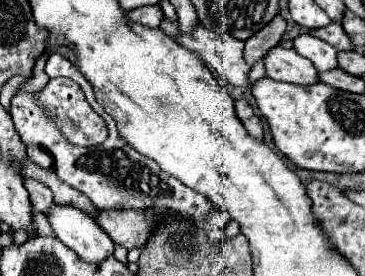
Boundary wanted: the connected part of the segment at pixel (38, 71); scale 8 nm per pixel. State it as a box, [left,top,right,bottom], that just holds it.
[19,50,53,92]

